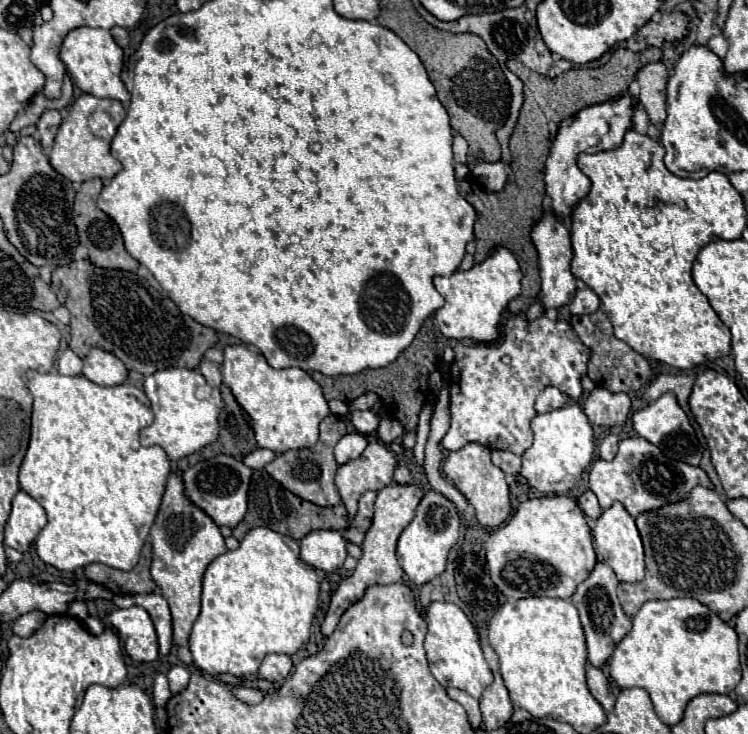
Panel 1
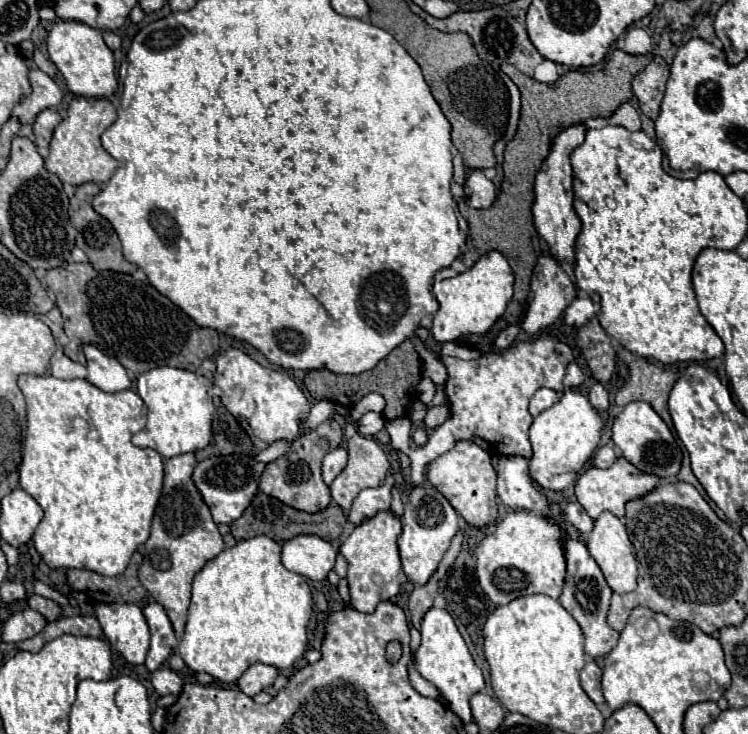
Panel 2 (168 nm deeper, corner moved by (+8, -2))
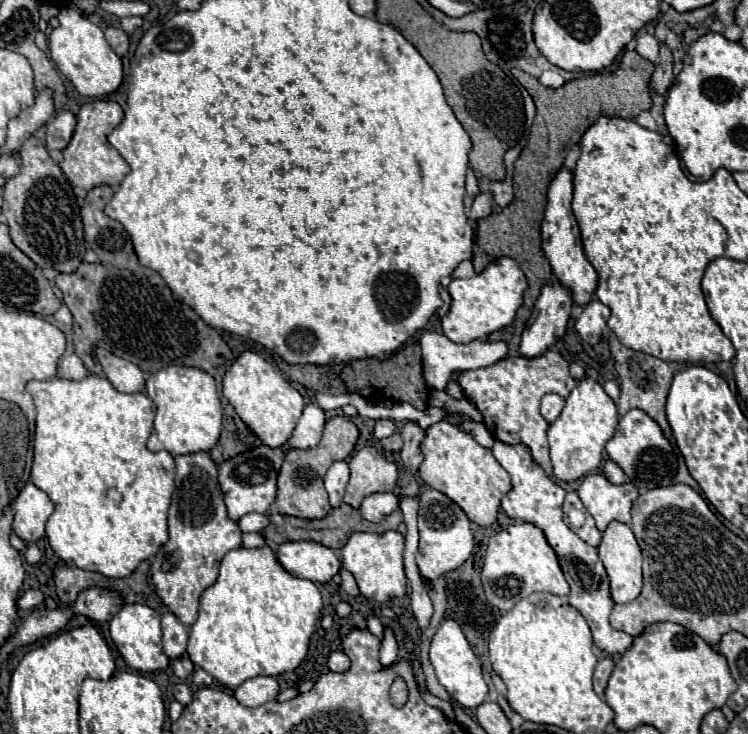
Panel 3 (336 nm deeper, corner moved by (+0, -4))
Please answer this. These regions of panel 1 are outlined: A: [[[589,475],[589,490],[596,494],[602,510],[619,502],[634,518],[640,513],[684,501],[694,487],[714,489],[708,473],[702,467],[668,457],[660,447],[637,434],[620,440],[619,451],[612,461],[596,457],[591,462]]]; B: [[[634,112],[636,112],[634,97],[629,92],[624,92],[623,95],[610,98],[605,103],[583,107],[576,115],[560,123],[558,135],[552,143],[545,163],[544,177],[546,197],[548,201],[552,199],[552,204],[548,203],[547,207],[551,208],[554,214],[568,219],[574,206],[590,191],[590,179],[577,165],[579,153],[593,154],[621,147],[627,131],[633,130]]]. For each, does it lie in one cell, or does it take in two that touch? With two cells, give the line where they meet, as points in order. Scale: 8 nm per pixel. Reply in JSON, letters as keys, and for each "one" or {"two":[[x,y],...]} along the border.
{"A":"one","B":"one"}

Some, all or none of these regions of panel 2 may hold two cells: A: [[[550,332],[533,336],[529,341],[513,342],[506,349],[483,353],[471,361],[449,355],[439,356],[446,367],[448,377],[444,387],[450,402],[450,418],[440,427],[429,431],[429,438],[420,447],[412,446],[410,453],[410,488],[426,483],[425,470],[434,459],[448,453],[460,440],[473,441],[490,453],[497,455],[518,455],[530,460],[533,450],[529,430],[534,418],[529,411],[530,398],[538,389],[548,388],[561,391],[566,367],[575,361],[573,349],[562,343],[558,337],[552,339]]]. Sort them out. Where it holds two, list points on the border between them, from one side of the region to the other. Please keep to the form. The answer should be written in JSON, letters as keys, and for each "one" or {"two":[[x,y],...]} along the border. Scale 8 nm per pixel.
{"A":"one"}

